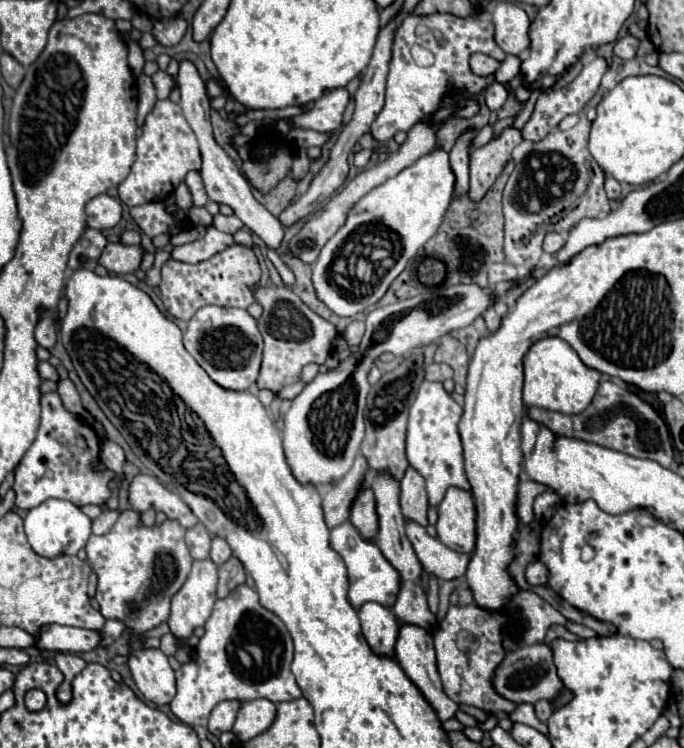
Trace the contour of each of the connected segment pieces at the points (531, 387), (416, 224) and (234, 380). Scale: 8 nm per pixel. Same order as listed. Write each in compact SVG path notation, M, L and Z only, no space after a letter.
M547 337L533 343L523 363L523 401L527 407L541 407L567 415L581 413L591 403L602 379L599 371L585 367L571 345L559 337Z
M433 149L417 163L403 169L399 175L387 179L383 185L369 191L359 203L355 203L355 207L347 215L345 225L327 241L327 245L319 253L319 259L313 263L311 281L317 299L339 317L359 317L369 307L377 305L391 287L391 283L407 267L407 263L437 233L453 197L453 183L455 175L449 167L449 155L441 149Z
M217 305L201 307L187 323L187 331L183 333L183 345L191 353L191 357L205 369L205 373L223 389L247 391L257 381L263 339L257 331L257 321L245 309Z

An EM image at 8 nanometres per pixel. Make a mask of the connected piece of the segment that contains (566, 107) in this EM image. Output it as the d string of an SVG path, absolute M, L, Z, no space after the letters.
M595 57L591 63L587 63L587 65L581 69L581 73L579 73L569 85L565 85L565 87L561 87L561 89L555 89L555 91L549 91L549 93L541 93L539 99L537 99L537 105L535 105L535 111L533 111L531 119L529 119L527 125L521 129L523 139L527 139L527 141L541 141L549 131L553 131L553 129L559 125L559 121L561 121L563 117L567 117L567 115L571 115L571 113L579 113L579 111L585 107L585 103L587 103L587 101L595 95L595 91L599 89L601 77L605 75L607 69L609 69L607 61L605 61L603 57Z

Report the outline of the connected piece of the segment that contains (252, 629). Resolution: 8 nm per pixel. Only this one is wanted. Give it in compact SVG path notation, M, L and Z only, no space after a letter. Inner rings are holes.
M241 585L229 597L215 601L215 609L205 623L205 635L197 645L197 657L181 665L181 669L177 671L177 695L171 701L171 711L179 721L191 727L205 727L213 707L227 699L251 701L265 697L273 703L299 699L301 689L297 687L295 677L289 669L291 661L293 643L289 631L277 615L261 607L255 589ZM233 645L245 649L255 663L251 665L251 669L247 669L247 681L239 681L243 679L239 675L241 669L237 671L237 667L231 663L229 647Z

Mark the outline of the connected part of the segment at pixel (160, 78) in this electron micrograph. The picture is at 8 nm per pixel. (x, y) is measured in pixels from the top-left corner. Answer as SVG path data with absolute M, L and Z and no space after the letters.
M157 71L151 79L153 79L153 85L157 89L157 99L167 99L169 93L177 87L175 79L169 73L165 73L165 71Z

